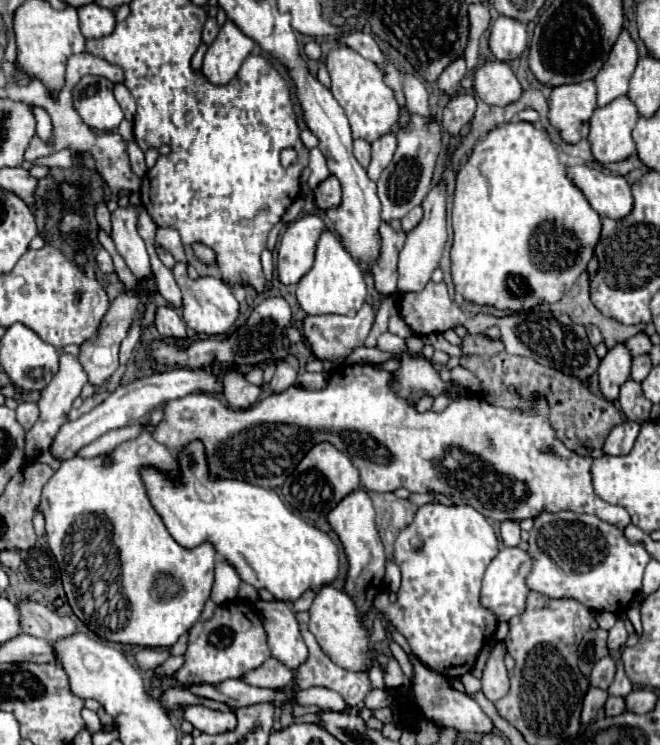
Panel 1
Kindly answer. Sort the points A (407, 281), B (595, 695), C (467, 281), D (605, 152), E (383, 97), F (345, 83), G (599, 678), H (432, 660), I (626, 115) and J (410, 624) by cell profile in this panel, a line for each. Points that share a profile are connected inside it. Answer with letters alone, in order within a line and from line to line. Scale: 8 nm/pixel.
A
B
C
D I
E F
G
H J

